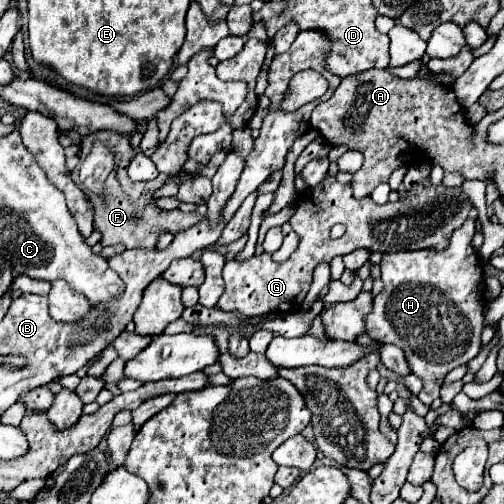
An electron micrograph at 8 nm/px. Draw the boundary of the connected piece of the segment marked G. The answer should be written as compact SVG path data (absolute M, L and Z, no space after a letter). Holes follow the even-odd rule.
M325 175L319 185L305 189L295 199L295 213L291 215L289 223L299 235L299 245L291 257L283 263L275 263L271 255L261 253L245 261L227 261L223 269L225 293L219 299L219 309L241 311L249 317L277 309L281 309L281 313L301 309L313 281L313 271L319 263L329 263L333 257L347 255L359 247L377 253L445 249L453 229L463 225L471 209L473 203L467 199L461 187L445 187L443 183L433 185L429 177L413 187L405 199L377 205L371 197L355 199L349 183L341 185L335 177ZM337 223L345 225L347 231L341 239L331 239L331 227Z

